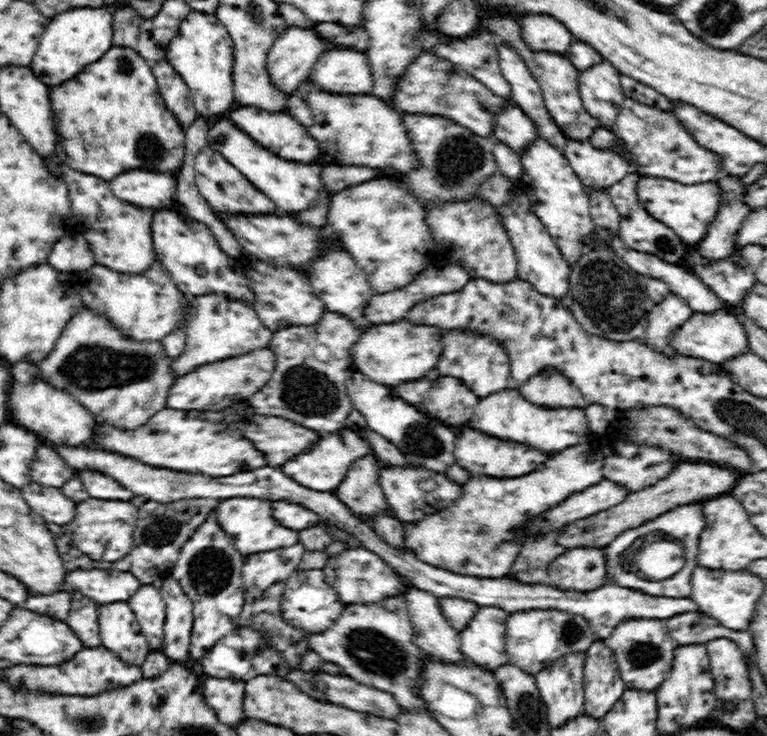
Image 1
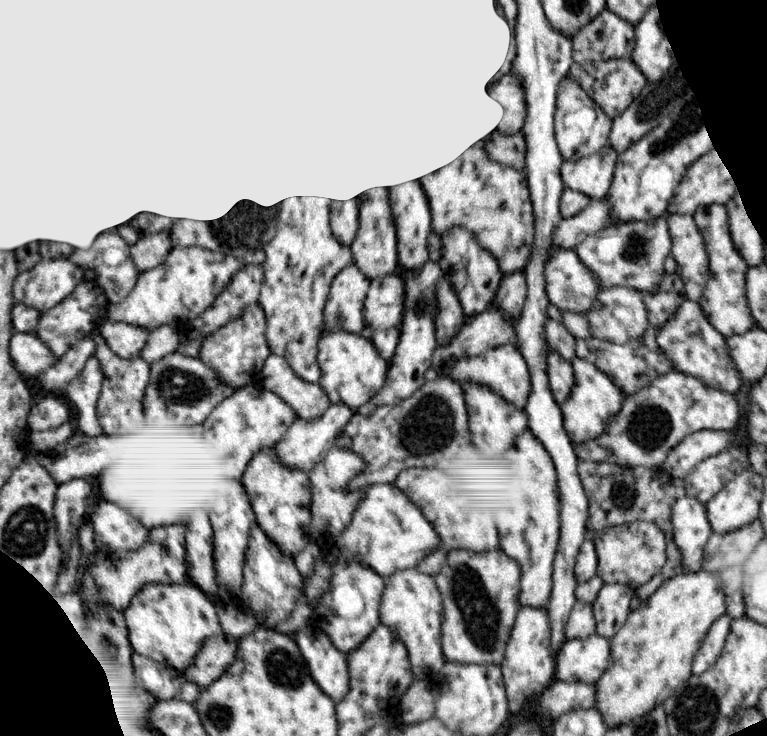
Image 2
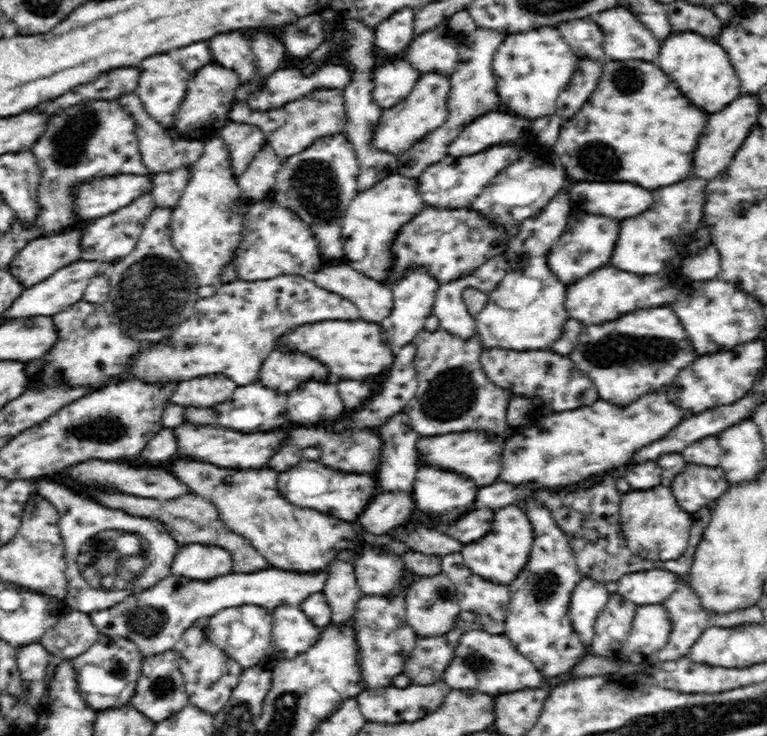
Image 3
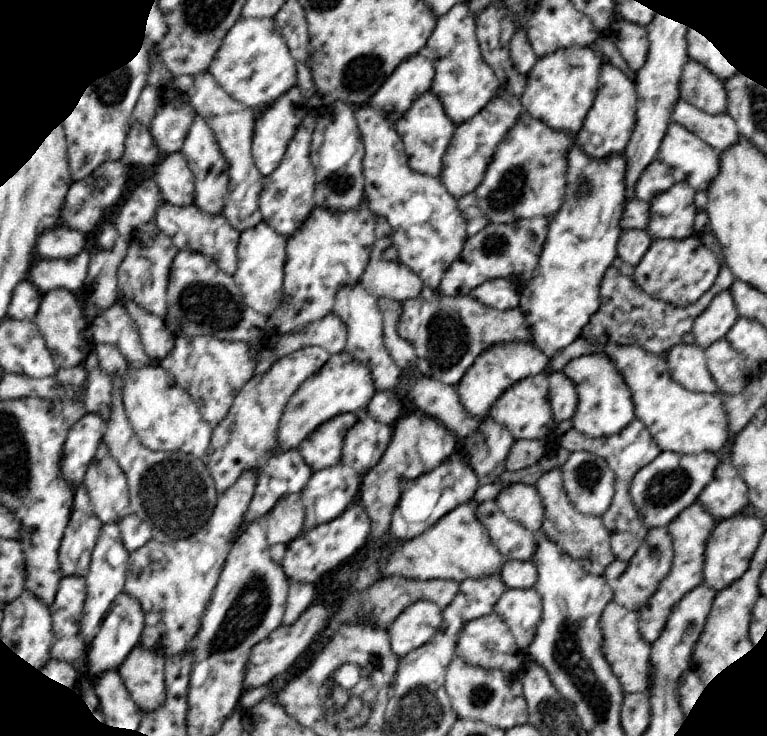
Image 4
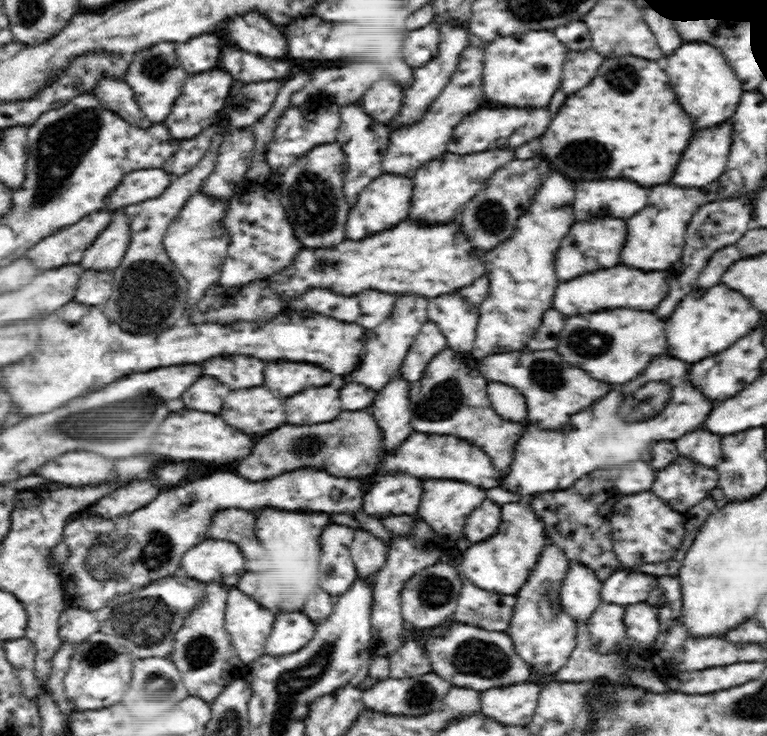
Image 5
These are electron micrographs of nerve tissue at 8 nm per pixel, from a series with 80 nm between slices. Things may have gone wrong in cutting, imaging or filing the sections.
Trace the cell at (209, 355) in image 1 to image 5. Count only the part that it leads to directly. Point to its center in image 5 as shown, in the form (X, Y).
(520, 277)

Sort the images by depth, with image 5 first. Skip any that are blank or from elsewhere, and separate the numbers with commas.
5, 4, 3, 2, 1

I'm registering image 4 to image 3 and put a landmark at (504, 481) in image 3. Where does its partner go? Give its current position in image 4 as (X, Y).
(548, 351)

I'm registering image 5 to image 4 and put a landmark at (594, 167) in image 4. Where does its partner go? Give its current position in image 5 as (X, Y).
(673, 395)

